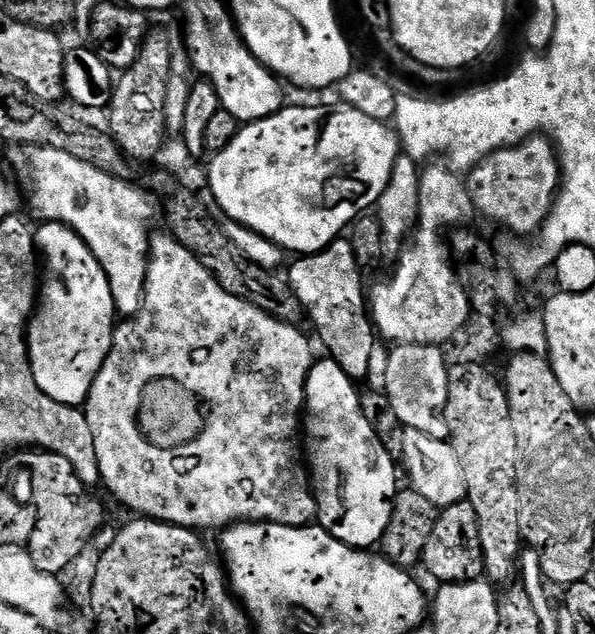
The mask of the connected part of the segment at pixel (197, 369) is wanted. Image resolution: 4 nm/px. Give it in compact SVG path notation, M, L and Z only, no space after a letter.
M174 235L154 237L151 240L151 251L149 253L149 265L147 267L147 292L143 295L143 308L136 316L124 319L122 323L115 329L115 341L111 347L111 353L107 355L107 360L103 363L103 368L97 374L97 378L93 382L90 394L87 395L87 403L85 411L87 413L87 421L93 430L93 442L97 446L97 460L99 462L99 479L108 488L112 494L131 511L131 514L138 514L140 517L148 520L159 520L162 524L176 524L182 528L192 530L204 530L203 528L216 528L222 530L230 525L240 522L266 522L268 524L288 524L294 528L301 528L310 525L312 521L318 517L319 507L315 501L315 489L313 481L309 475L309 465L305 459L305 448L301 443L301 425L305 420L305 405L307 403L307 379L311 374L311 366L315 363L316 353L311 353L311 344L307 341L307 336L302 331L302 327L286 324L285 321L279 320L272 316L270 312L266 312L263 308L251 304L248 300L243 300L239 296L234 296L225 285L212 274L207 267L200 262L196 256L185 247L180 241L176 240Z

